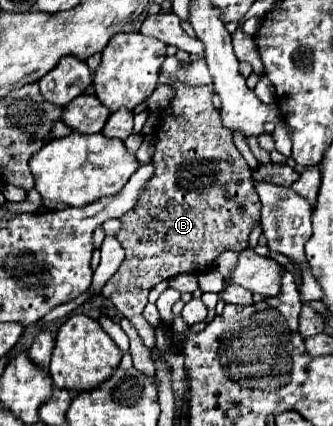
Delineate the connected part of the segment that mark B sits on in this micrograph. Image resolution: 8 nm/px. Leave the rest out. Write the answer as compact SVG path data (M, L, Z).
M172 81L170 87L176 87L176 95L174 95L174 99L170 101L166 113L160 115L160 125L158 125L158 129L156 129L156 145L154 145L154 155L152 155L154 177L150 179L150 185L146 185L146 189L142 189L142 197L138 199L138 205L134 205L134 209L130 209L130 213L124 213L124 215L120 217L122 229L118 231L118 241L122 243L122 247L124 247L124 251L126 251L126 259L122 261L120 269L116 271L116 275L114 275L114 277L106 283L106 287L102 289L102 295L104 295L108 301L112 301L114 307L116 307L126 319L130 319L130 321L134 323L134 327L138 329L138 333L140 333L140 337L142 337L142 343L144 343L148 349L152 349L154 343L156 343L156 339L154 339L156 329L142 317L142 311L144 311L144 307L146 307L150 289L152 289L154 285L166 281L166 279L172 279L172 277L178 275L178 273L204 273L204 271L208 271L208 269L212 267L214 259L216 259L220 253L224 253L224 251L236 251L236 253L238 253L238 251L244 251L244 249L248 247L250 231L252 231L252 227L256 225L256 221L260 219L260 201L258 201L258 193L254 193L254 181L252 181L252 175L250 175L250 167L246 165L246 161L244 161L244 157L240 155L240 151L234 147L230 129L226 129L226 127L222 125L222 119L218 117L218 111L216 111L214 105L212 105L212 87L206 87L206 85L202 85L202 87L190 87L190 85L182 85L180 81Z

